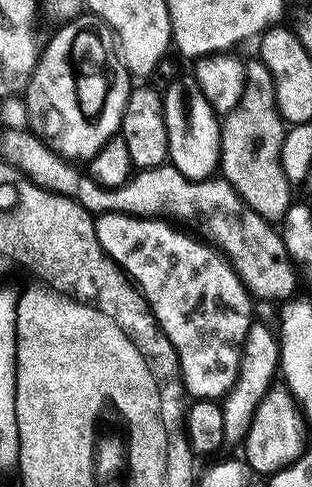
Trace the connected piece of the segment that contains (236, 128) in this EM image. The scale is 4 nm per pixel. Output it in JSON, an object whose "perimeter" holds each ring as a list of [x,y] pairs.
{"perimeter":[[[259,60],[250,61],[244,67],[244,87],[242,88],[242,100],[230,113],[223,115],[222,129],[220,132],[220,164],[219,173],[258,212],[258,216],[269,220],[279,220],[288,211],[294,201],[293,183],[286,180],[286,172],[282,172],[282,142],[286,123],[280,114],[274,92],[274,80],[266,68],[266,64]]]}

